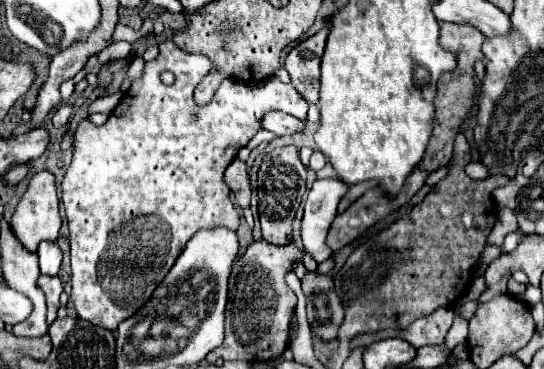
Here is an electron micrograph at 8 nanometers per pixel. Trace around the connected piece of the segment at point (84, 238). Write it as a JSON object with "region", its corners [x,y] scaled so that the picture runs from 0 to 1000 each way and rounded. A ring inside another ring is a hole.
{"region":[[[300,111],[292,117],[289,160],[267,171],[263,209],[244,220],[241,241],[189,339],[178,344],[164,322],[153,322],[142,339],[134,436],[112,496],[112,539],[127,599],[131,816],[145,864],[211,897],[222,870],[248,854],[248,843],[274,816],[340,659],[366,621],[436,621],[443,583],[425,550],[425,518],[410,491],[410,463],[436,425],[439,404],[454,398],[465,366],[480,355],[487,306],[520,301],[546,322],[564,317],[568,279],[539,230],[524,230],[509,209],[480,230],[450,230],[432,214],[414,214],[381,285],[362,285],[355,247],[384,187],[388,165],[377,149],[344,144],[318,111]],[[300,192],[322,203],[318,230],[296,225],[292,203]]]}

